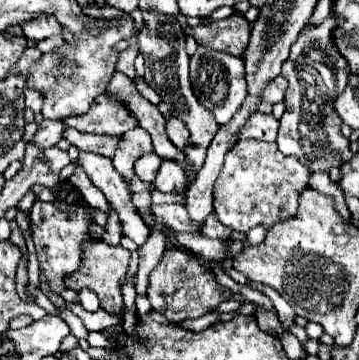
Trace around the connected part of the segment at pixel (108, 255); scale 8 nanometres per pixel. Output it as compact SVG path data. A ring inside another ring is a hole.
M101 240L85 242L81 246L81 268L77 272L65 276L66 287L76 292L83 288L91 288L93 292L97 292L97 296L101 300L101 308L105 312L123 318L125 304L123 304L123 296L121 296L121 280L127 274L129 256L131 256L131 252L125 250L123 246L109 246Z

